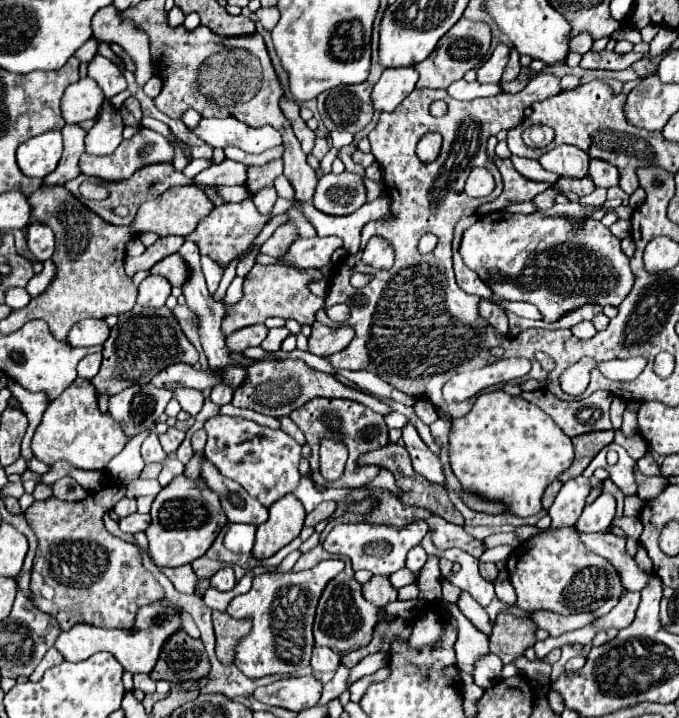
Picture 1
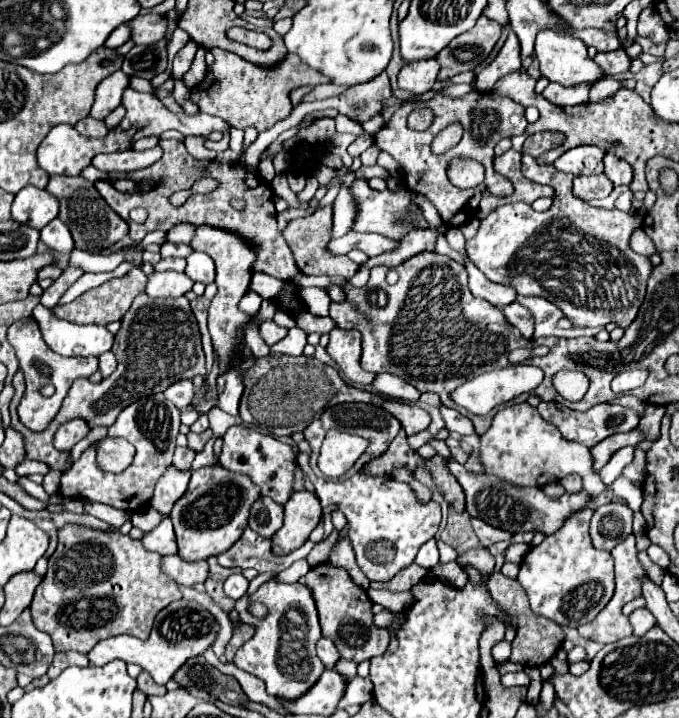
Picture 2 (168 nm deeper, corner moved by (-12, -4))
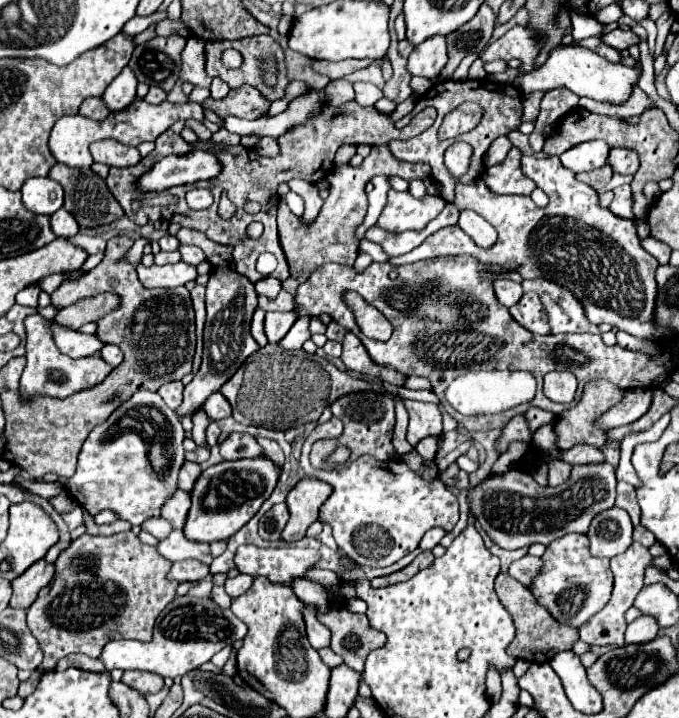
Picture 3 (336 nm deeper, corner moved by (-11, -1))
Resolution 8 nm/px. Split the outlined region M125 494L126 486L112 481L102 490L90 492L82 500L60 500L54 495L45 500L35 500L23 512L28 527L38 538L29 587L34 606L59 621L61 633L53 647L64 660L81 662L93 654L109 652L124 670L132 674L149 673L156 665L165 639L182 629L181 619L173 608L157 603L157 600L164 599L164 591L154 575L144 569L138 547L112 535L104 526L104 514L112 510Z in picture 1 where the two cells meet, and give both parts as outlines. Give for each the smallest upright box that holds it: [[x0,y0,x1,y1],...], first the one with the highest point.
[[23,481,164,631],[53,603,181,674]]

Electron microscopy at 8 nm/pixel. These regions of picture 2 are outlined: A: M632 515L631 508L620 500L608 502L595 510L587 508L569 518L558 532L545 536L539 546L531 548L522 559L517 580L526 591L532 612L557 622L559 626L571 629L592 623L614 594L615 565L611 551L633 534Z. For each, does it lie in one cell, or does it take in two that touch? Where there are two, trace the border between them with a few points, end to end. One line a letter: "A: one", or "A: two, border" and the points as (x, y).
A: two, border (593, 510), (588, 525), (591, 543), (598, 549), (606, 549), (610, 552)

